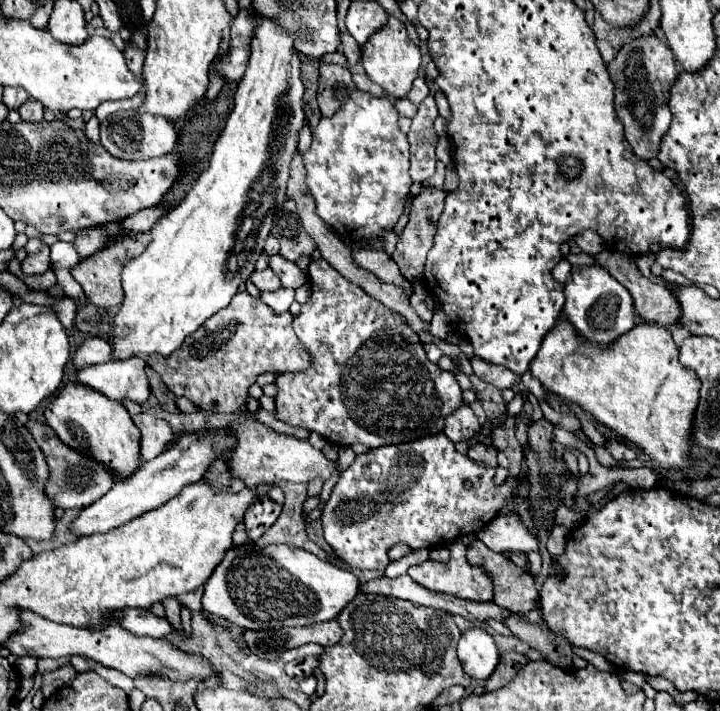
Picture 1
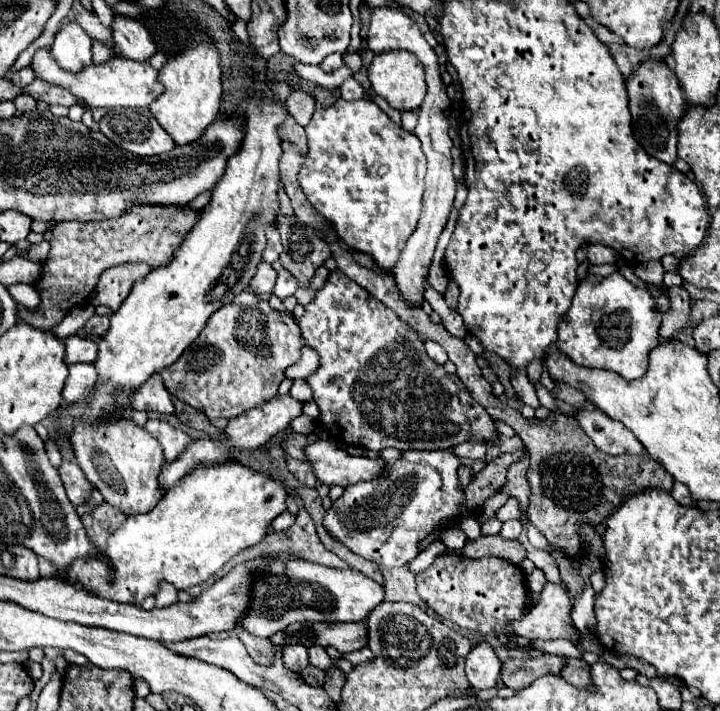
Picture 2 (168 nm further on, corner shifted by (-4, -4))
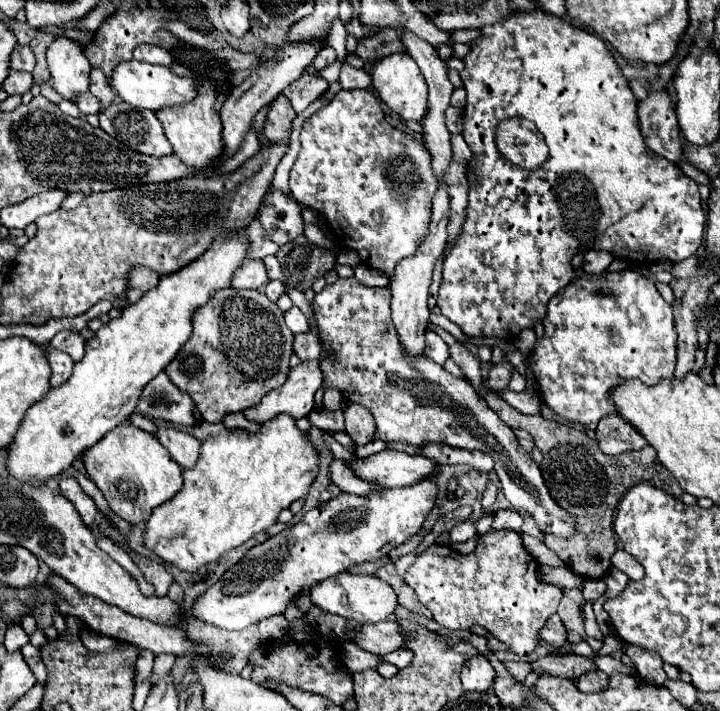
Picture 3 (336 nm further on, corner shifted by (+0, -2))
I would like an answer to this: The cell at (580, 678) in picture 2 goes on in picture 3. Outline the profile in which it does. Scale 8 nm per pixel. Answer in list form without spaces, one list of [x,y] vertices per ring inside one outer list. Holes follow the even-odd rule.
[[[589,670],[575,680],[575,686],[581,692],[601,692],[605,690],[605,684],[607,684],[607,674],[599,670]]]

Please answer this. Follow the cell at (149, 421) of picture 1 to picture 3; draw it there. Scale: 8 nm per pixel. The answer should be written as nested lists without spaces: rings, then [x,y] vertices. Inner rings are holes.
[[[157,428],[157,432],[153,432],[153,436],[169,450],[171,458],[185,470],[191,468],[197,462],[199,456],[199,440],[189,434],[189,432],[181,432],[177,428]]]

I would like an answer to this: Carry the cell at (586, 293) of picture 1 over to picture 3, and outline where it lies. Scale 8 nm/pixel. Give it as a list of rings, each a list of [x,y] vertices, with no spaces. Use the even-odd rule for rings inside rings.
[[[635,270],[583,274],[569,282],[553,300],[549,300],[547,316],[543,320],[545,336],[537,340],[535,352],[529,358],[531,376],[539,382],[539,392],[545,404],[561,418],[579,422],[591,430],[597,422],[613,414],[613,406],[607,400],[609,388],[625,378],[639,378],[645,384],[657,384],[661,378],[671,378],[675,370],[675,330],[671,306],[661,298],[653,280]]]

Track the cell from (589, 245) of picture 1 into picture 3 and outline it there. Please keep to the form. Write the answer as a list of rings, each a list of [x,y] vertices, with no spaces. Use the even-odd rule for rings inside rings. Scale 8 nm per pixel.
[[[589,250],[583,260],[583,270],[589,274],[603,274],[613,262],[613,256],[605,250]]]

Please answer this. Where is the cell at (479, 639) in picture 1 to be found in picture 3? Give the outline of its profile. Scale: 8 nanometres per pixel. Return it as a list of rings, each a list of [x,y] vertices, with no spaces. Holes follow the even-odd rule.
[[[473,656],[463,664],[463,670],[461,670],[463,690],[485,692],[493,686],[493,680],[495,680],[495,670],[485,656]]]

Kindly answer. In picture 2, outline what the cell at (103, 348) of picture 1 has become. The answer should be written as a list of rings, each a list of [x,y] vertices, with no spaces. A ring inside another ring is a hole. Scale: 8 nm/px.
[[[69,336],[65,340],[65,364],[93,362],[97,358],[97,344],[91,338]]]

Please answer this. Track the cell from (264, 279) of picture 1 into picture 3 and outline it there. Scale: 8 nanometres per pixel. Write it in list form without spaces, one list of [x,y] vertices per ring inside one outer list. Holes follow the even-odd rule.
[[[247,258],[245,264],[241,264],[241,268],[237,268],[235,276],[233,276],[233,288],[253,288],[259,290],[261,286],[267,284],[267,270],[265,264],[261,260],[251,260]]]

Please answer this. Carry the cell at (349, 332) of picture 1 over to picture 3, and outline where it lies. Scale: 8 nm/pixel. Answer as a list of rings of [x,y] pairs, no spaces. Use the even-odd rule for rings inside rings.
[[[339,278],[335,284],[325,286],[319,294],[315,294],[311,302],[313,322],[311,332],[315,332],[321,340],[325,356],[321,358],[321,372],[323,372],[323,390],[335,388],[343,394],[345,400],[367,408],[375,418],[375,440],[383,442],[405,442],[413,446],[423,444],[449,444],[467,450],[479,450],[493,458],[495,472],[501,480],[501,490],[505,498],[517,510],[527,510],[541,532],[551,532],[557,536],[569,536],[573,532],[573,520],[549,500],[549,490],[541,480],[539,466],[531,460],[531,456],[517,444],[513,430],[499,420],[499,416],[477,396],[473,386],[465,378],[457,378],[449,374],[443,366],[435,364],[427,356],[413,356],[409,354],[403,344],[399,342],[397,330],[391,322],[391,308],[389,308],[389,288],[369,288],[363,286],[355,278]]]

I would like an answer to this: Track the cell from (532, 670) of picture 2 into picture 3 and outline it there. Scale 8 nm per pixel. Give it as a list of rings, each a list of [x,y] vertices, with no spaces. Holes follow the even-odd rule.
[[[547,654],[539,658],[539,668],[535,666],[533,672],[561,676],[561,678],[577,678],[581,672],[587,672],[593,668],[593,660],[577,654]]]

